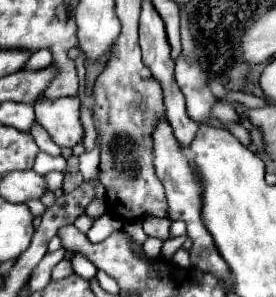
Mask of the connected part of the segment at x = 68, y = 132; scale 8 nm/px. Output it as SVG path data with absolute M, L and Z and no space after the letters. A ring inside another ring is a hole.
M78 98L42 100L34 108L36 108L36 122L50 134L50 138L60 148L74 148L84 140Z

